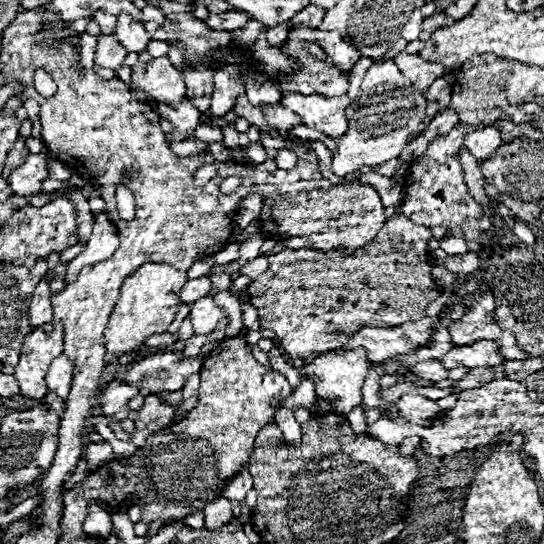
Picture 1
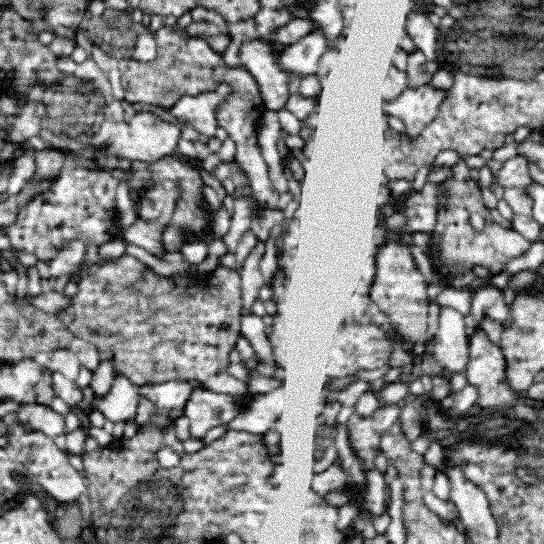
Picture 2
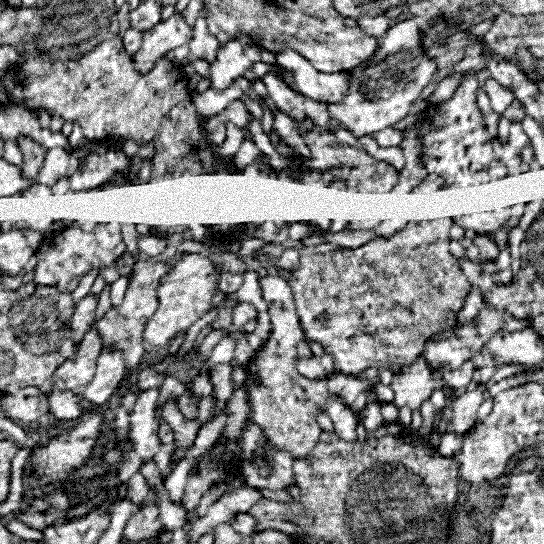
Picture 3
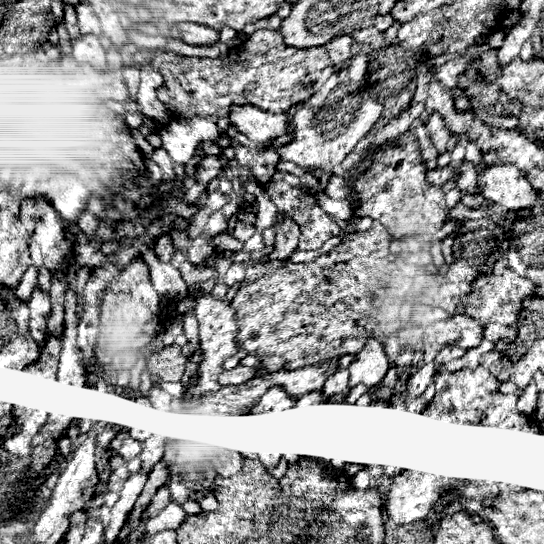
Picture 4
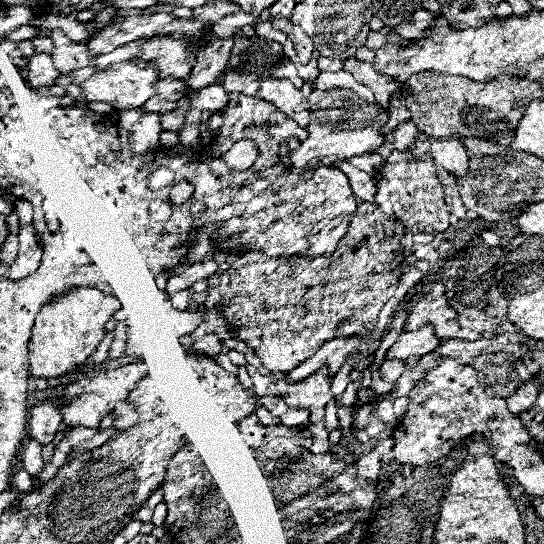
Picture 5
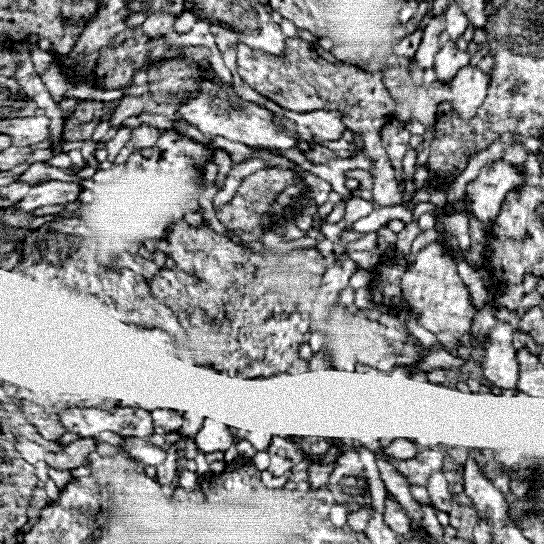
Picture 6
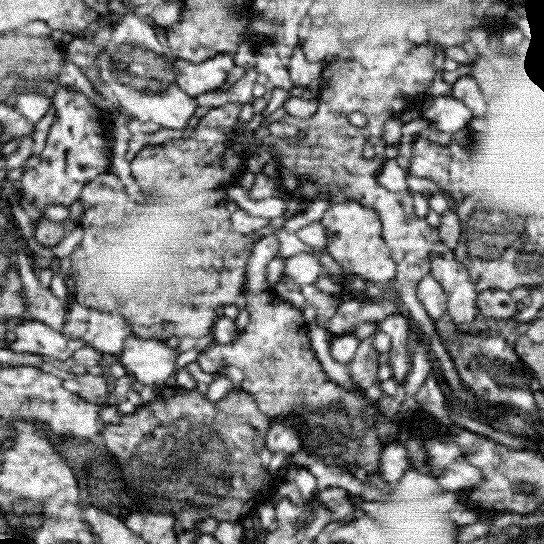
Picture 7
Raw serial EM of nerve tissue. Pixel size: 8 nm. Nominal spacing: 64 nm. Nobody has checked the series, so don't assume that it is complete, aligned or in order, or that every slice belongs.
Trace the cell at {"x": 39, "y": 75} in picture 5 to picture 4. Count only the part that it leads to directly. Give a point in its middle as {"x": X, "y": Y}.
{"x": 91, "y": 51}

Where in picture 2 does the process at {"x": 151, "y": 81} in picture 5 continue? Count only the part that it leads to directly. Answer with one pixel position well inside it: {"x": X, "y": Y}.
{"x": 417, "y": 108}

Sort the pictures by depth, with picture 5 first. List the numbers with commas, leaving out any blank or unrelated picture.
5, 1, 7, 3, 4, 6, 2

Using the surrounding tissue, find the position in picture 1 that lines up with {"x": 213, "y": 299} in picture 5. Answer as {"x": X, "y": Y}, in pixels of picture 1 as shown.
{"x": 246, "y": 287}

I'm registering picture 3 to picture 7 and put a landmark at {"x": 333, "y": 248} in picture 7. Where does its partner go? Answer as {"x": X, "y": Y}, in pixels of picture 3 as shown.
{"x": 211, "y": 299}

